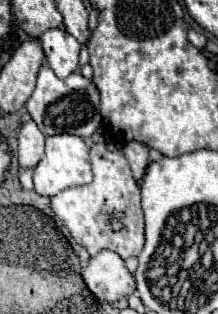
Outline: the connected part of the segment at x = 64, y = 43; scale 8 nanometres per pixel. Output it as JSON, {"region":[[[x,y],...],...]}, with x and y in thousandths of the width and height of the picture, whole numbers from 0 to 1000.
{"region":[[[220,92],[183,118],[183,137],[202,156],[211,194],[239,213],[239,226],[257,232],[257,245],[294,252],[358,220],[358,175],[367,175],[376,143],[349,118],[312,111],[312,99]]]}

